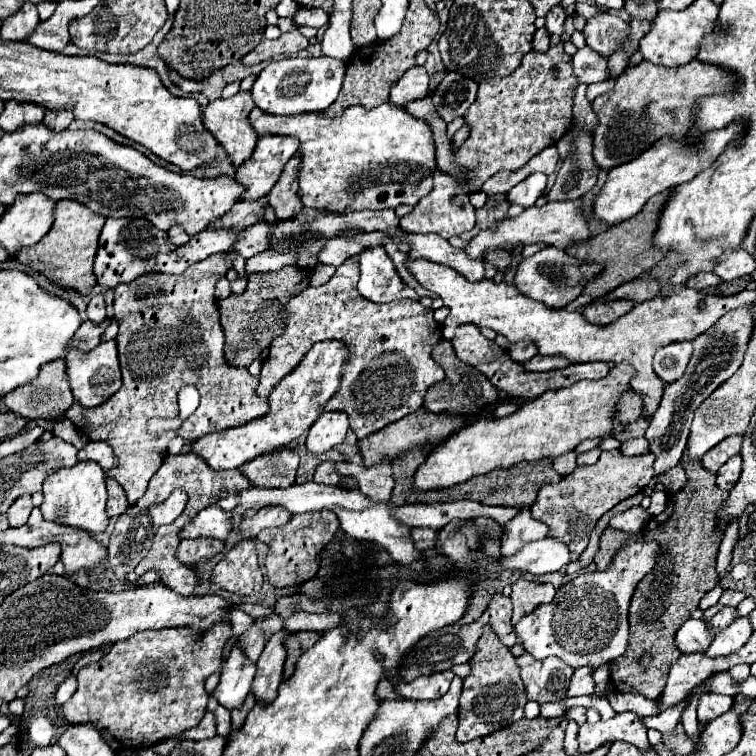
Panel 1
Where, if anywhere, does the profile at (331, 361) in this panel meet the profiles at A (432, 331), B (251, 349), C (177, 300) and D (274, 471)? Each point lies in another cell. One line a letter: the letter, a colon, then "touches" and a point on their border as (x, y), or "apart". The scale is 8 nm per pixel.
A: touches (304, 355)
B: apart
C: touches (236, 425)
D: touches (262, 454)

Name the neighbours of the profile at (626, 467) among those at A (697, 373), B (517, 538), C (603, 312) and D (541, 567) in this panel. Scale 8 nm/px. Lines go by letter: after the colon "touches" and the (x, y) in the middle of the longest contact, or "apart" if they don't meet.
A: touches (652, 463)
B: touches (540, 520)
C: apart
D: touches (561, 541)

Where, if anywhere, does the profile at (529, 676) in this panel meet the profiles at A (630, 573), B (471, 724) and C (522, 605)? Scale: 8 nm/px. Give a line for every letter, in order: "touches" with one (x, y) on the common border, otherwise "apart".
A: touches (551, 656)
B: touches (521, 678)
C: apart

